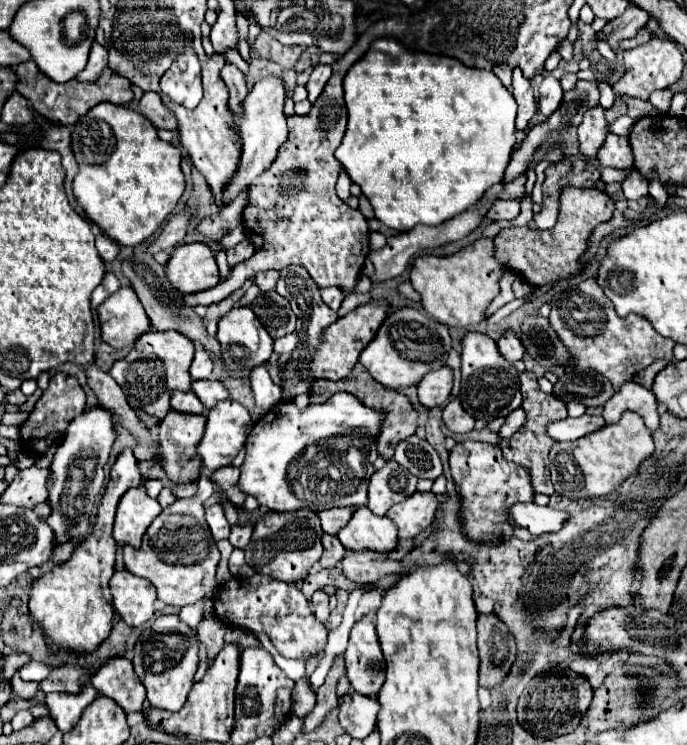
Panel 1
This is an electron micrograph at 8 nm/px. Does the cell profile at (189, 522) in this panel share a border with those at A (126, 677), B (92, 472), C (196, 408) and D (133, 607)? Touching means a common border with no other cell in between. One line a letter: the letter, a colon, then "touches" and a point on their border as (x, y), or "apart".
A: apart
B: apart
C: apart
D: touches (147, 580)

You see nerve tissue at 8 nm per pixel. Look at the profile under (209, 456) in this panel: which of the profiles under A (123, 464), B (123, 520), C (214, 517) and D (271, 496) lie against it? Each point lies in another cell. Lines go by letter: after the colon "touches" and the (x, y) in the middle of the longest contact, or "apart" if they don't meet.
A: apart
B: apart
C: apart
D: touches (248, 434)

